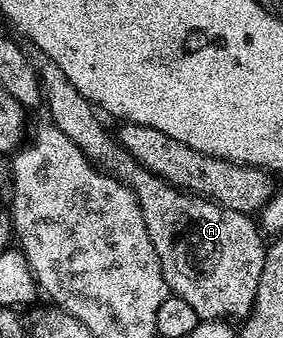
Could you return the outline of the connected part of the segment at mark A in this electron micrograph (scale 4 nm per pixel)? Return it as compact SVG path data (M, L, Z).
M30 48L27 56L41 78L43 105L49 108L48 120L59 127L59 131L63 131L63 135L67 135L89 161L128 185L135 199L139 199L143 221L147 223L155 255L159 255L163 279L169 284L170 294L187 299L202 321L248 318L257 303L257 288L263 275L267 248L258 222L248 213L231 211L218 201L177 189L159 179L159 175L147 171L120 145L112 132L105 130L104 123L97 118L98 110L71 87L71 79L59 71L57 64L42 49Z

